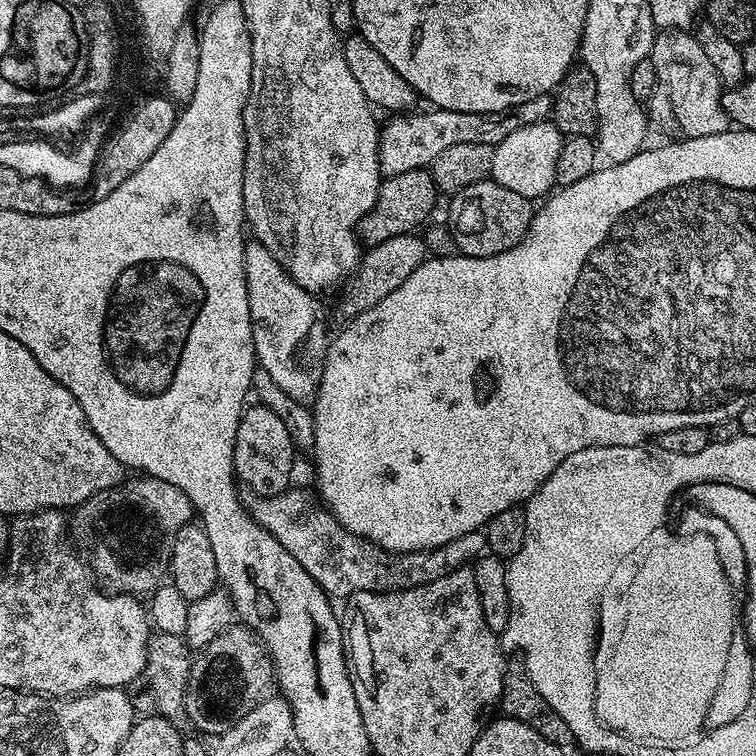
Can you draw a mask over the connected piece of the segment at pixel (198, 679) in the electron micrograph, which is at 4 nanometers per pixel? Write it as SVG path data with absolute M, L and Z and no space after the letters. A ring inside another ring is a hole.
M229 626L214 642L205 644L195 653L188 681L182 689L182 710L193 729L209 732L209 737L215 738L250 714L261 700L269 699L276 687L272 659L258 637L243 626Z

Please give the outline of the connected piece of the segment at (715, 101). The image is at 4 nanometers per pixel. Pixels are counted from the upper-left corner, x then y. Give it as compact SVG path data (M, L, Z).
M661 31L656 37L650 58L656 67L658 82L654 86L654 94L646 102L646 115L655 127L657 124L668 135L665 137L689 140L729 131L730 121L724 109L725 89L718 78L718 70L714 70L710 58L706 58L706 53L691 31Z

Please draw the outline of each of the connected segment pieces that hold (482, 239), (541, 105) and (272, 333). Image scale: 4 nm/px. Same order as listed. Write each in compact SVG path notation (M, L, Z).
M489 178L482 182L474 182L474 186L466 186L462 190L451 193L448 204L448 228L452 231L452 240L456 243L455 251L466 256L497 256L522 242L534 215L533 201L522 194L514 194L514 190L506 190L506 186Z
M551 95L530 98L530 102L522 102L517 108L508 108L504 112L467 112L445 108L432 108L427 111L417 111L409 116L393 115L389 119L392 121L381 127L380 170L384 176L406 174L415 168L427 169L434 162L434 158L438 158L438 154L444 153L449 146L470 143L495 146L502 142L502 138L506 138L506 134L514 134L514 130L522 126L548 120L554 112L554 100Z
M255 242L244 245L244 269L246 290L250 302L252 337L256 343L256 359L259 367L294 402L308 406L316 399L316 391L322 378L324 359L328 353L330 331L324 321L324 308L319 295L307 292L287 270L266 250Z

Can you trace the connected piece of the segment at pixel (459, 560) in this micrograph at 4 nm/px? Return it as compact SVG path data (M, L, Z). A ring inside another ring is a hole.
M241 487L240 501L254 522L258 522L262 530L274 534L274 538L278 538L278 542L282 542L294 558L298 558L302 570L306 570L306 574L310 574L310 578L314 578L314 582L318 582L330 598L347 598L359 592L401 592L407 588L426 586L485 555L488 543L483 531L454 538L454 542L446 542L446 546L430 550L388 552L346 530L336 515L329 512L311 491L303 492L296 487L289 487L287 492L273 496L263 496L252 488Z

